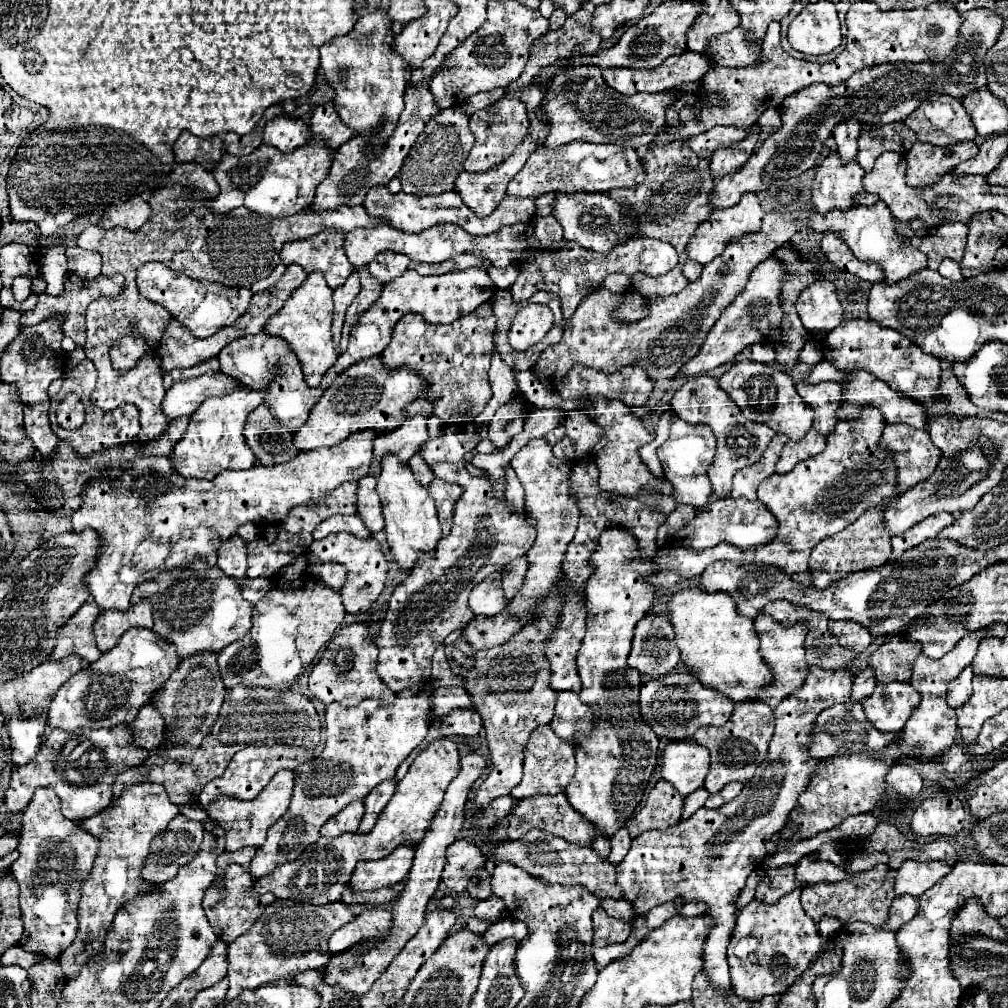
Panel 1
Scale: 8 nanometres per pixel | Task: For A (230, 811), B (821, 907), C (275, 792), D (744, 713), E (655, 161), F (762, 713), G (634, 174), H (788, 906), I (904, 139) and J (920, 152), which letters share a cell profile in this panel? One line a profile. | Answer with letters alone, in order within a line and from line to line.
A C
B
D F
E
G
H
I
J

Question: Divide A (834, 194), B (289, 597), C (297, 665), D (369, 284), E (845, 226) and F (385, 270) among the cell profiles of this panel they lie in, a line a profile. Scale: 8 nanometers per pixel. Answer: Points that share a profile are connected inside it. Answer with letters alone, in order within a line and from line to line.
A
B C
D
E
F

